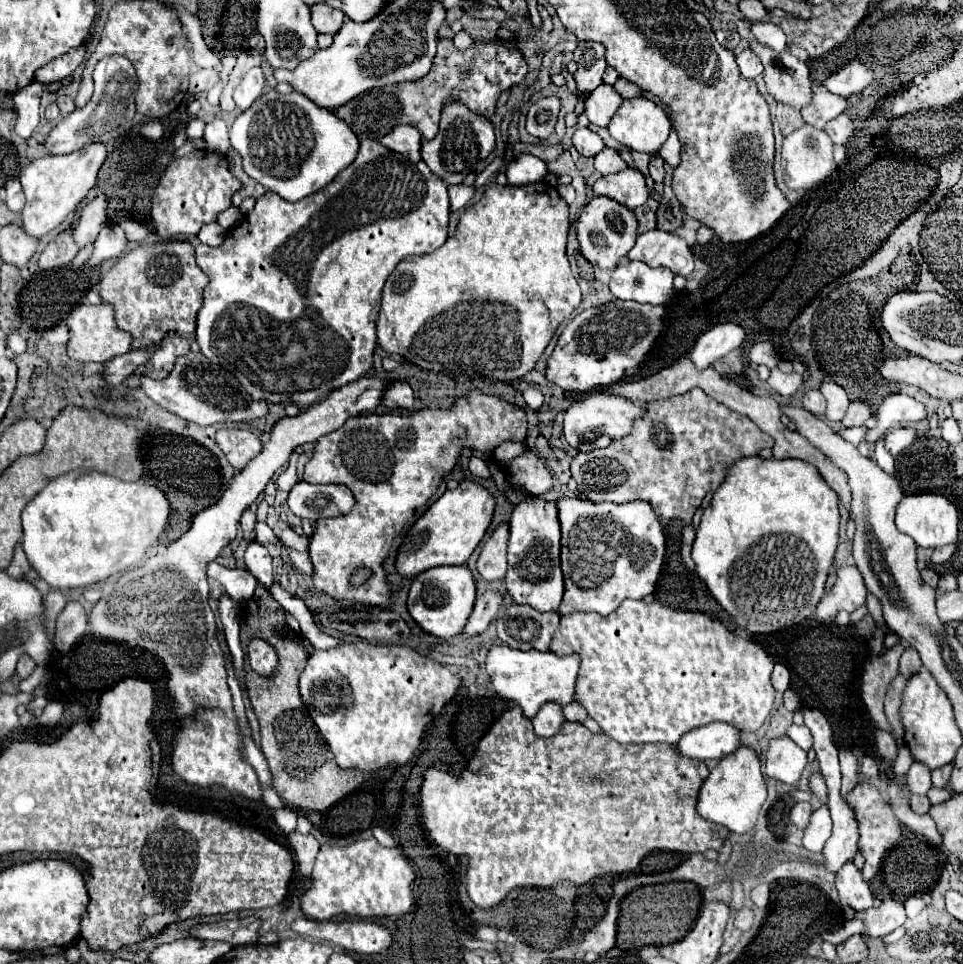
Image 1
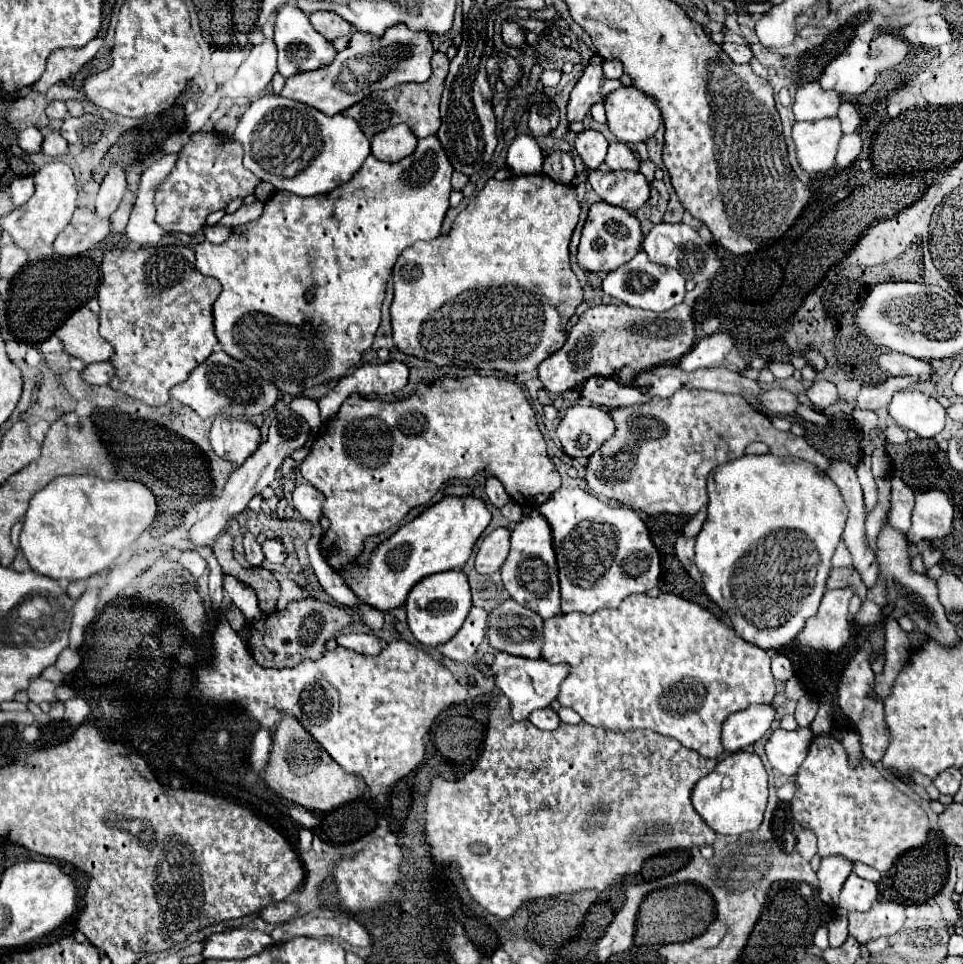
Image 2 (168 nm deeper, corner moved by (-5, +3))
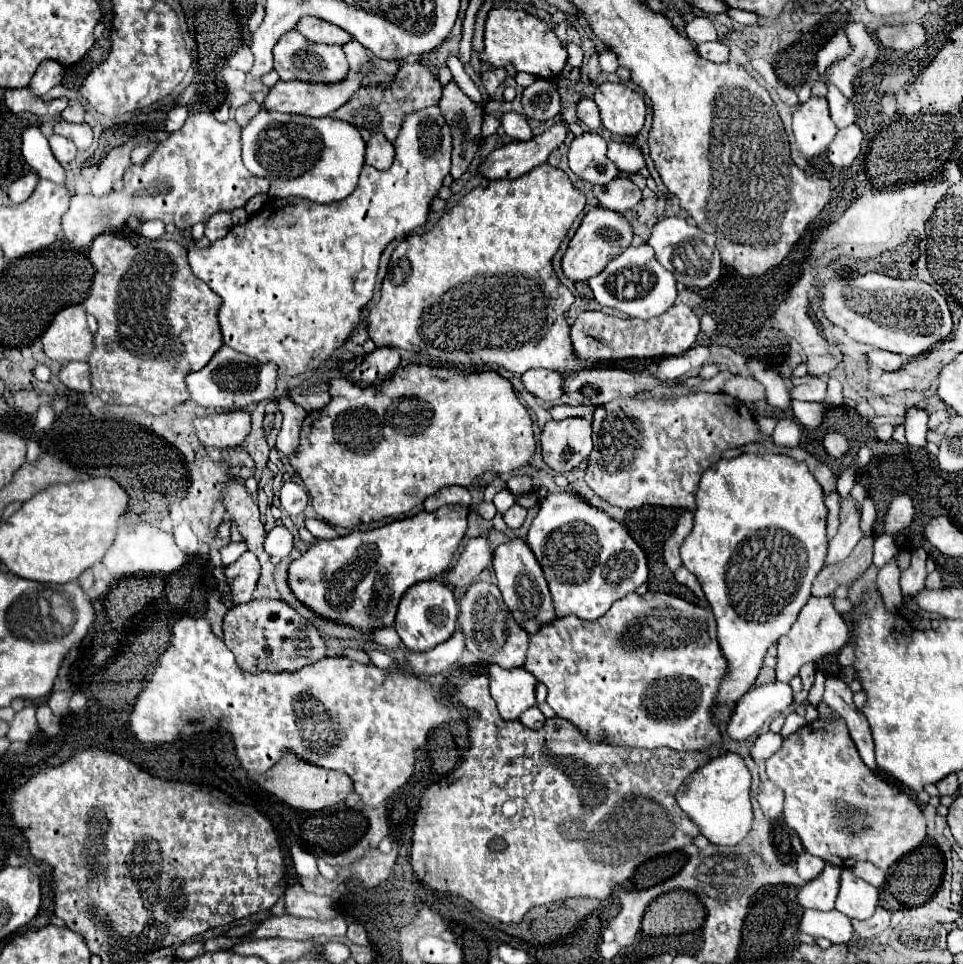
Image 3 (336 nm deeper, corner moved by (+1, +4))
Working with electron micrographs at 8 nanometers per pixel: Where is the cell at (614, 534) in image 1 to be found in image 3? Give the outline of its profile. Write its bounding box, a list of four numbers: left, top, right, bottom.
[526,492,648,620]

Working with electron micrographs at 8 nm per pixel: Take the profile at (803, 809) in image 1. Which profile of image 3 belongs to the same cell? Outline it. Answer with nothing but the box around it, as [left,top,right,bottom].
[796,852,826,882]

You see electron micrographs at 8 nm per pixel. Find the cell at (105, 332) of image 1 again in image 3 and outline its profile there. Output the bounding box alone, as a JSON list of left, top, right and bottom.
[42,304,92,364]

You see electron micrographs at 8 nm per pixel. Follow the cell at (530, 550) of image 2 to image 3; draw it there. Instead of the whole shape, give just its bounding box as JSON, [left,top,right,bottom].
[492,540,556,634]

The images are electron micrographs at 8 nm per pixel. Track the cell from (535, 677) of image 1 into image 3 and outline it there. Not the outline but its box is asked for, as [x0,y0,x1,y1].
[488,664,536,720]

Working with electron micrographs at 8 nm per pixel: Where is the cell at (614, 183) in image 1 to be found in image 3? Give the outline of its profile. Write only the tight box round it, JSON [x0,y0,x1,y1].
[594,178,642,212]

